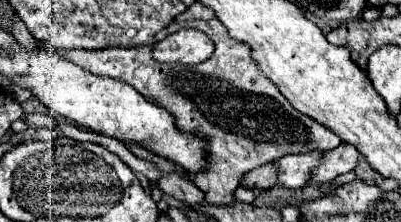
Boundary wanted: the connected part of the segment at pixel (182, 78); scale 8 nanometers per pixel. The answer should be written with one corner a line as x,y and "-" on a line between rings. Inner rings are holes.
218,19
188,23
174,21
156,35
156,41
188,27
204,31
214,41
216,49
208,61
198,65
158,65
152,59
150,47
112,47
98,51
68,49
62,51
62,55
92,75
114,77
116,81
132,85
150,103
172,111
176,127
182,133
206,141
206,167
196,175
190,175
190,181
206,193
210,203
232,203
232,193
238,187
238,181
254,167
262,167
286,153
300,155
330,151
342,143
330,129
296,111
278,87
256,67
250,49
228,37

